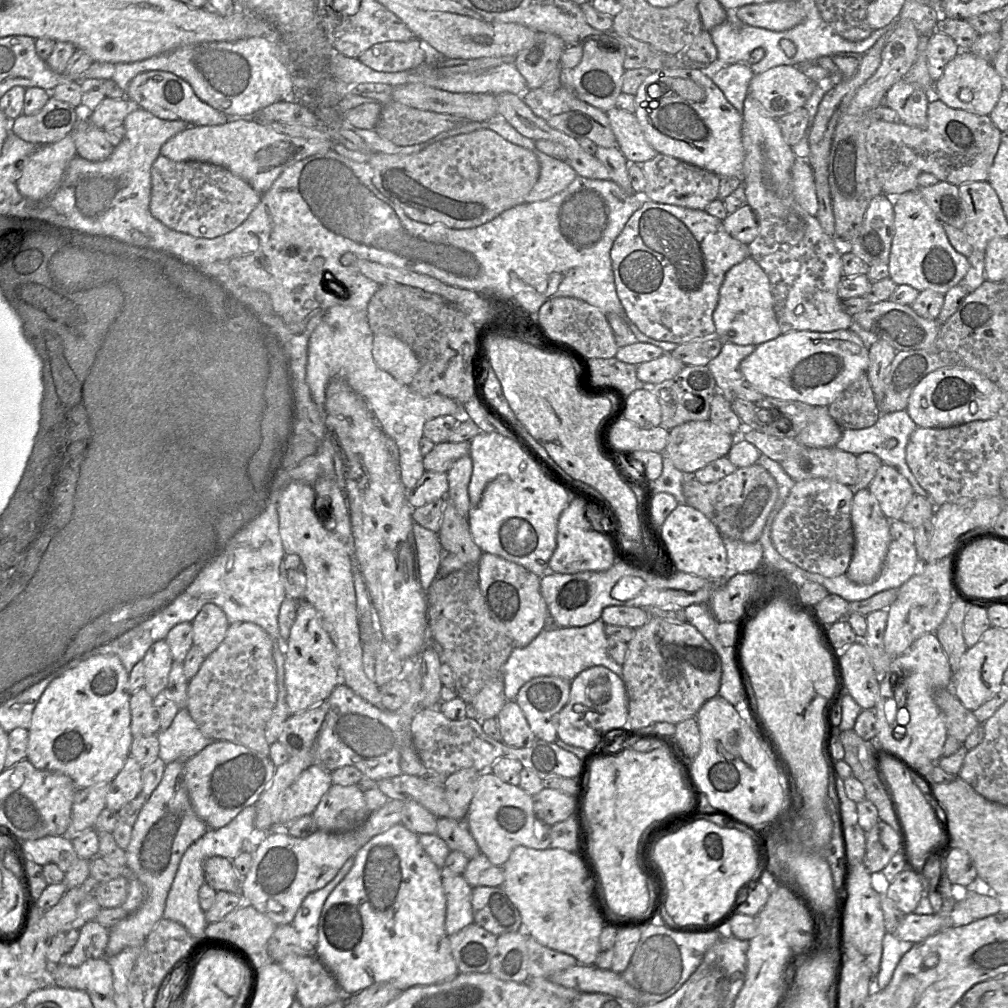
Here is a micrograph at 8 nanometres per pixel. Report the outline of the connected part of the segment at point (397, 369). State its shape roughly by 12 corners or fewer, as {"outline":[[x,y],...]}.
{"outline":[[375,334],[372,355],[407,386],[420,367],[410,346]]}

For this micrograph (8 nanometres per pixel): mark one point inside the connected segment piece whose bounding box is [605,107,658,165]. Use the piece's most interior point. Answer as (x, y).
(631, 142)

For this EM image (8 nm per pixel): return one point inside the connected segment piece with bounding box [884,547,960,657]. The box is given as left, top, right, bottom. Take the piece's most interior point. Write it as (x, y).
(922, 603)

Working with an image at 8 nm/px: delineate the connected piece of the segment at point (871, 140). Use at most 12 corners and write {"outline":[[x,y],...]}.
{"outline":[[928,104],[924,128],[875,119],[866,150],[882,192],[923,172],[988,181],[1002,142],[989,115]]}

